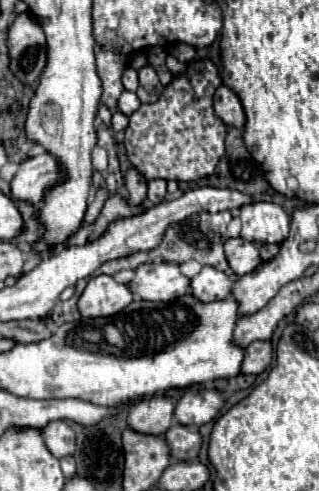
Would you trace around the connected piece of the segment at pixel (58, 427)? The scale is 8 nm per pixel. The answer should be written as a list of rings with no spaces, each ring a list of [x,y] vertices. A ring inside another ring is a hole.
[[[54,420],[50,422],[44,430],[44,440],[46,440],[46,446],[48,450],[56,456],[56,458],[64,458],[64,456],[70,456],[74,454],[74,448],[76,448],[76,442],[74,442],[74,430],[64,422],[64,420]]]

